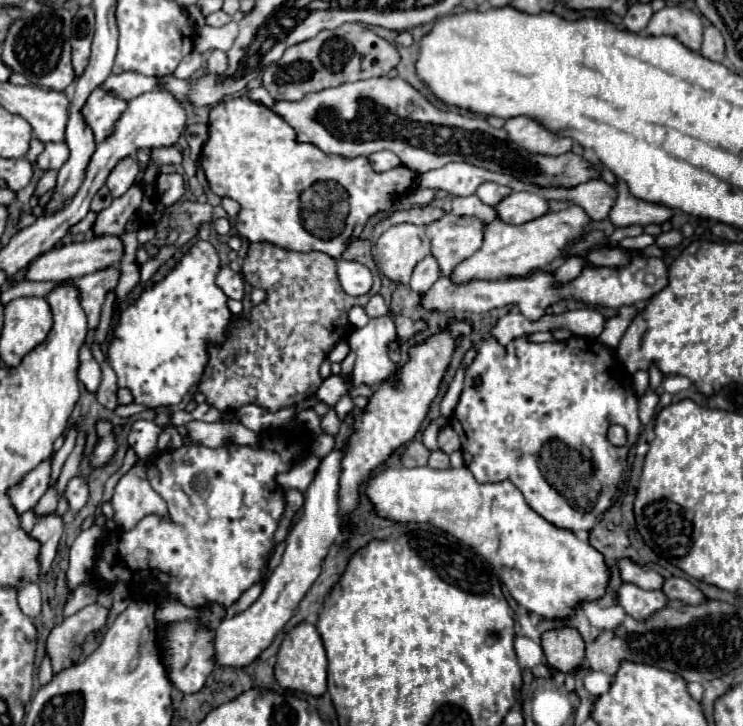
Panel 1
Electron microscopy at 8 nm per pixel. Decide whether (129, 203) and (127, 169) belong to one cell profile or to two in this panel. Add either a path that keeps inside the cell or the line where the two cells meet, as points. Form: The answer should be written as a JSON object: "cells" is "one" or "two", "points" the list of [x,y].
{"cells":"two","points":[[114,198],[121,197],[121,195],[124,195],[137,181]]}

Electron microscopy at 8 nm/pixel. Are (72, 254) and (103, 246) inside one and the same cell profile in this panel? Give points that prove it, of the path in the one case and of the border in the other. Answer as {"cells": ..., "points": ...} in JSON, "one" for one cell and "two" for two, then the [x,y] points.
{"cells":"one","points":[[87,252]]}

